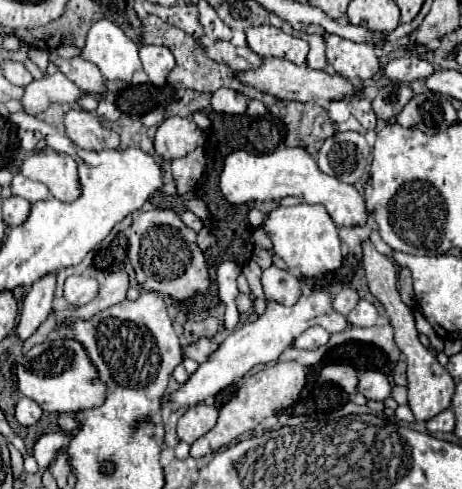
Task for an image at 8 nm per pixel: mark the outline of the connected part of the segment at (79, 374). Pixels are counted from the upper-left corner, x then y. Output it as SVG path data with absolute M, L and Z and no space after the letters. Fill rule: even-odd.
M51 340L39 346L33 346L27 354L23 354L17 364L17 380L19 392L35 400L45 412L81 412L87 408L97 408L103 404L107 396L107 384L99 380L99 372L91 364L87 350L77 340Z

